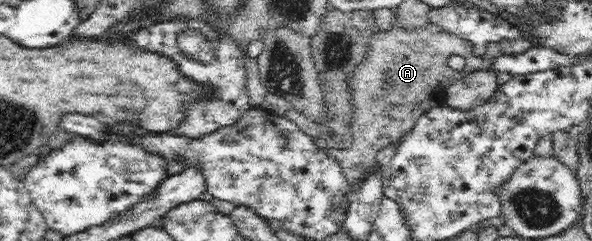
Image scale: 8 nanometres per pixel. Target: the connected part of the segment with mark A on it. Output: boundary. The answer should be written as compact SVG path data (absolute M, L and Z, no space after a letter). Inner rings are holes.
M394 22L392 29L379 29L372 34L369 39L368 59L348 78L353 105L353 142L348 149L333 152L350 189L375 167L376 153L380 149L390 143L400 142L403 135L412 131L421 115L444 103L445 91L450 85L462 79L466 73L493 69L492 64L500 55L503 53L499 42L488 43L484 56L478 56L471 41L459 38L432 22L407 31ZM452 55L462 56L466 60L464 71L448 66L448 59Z

